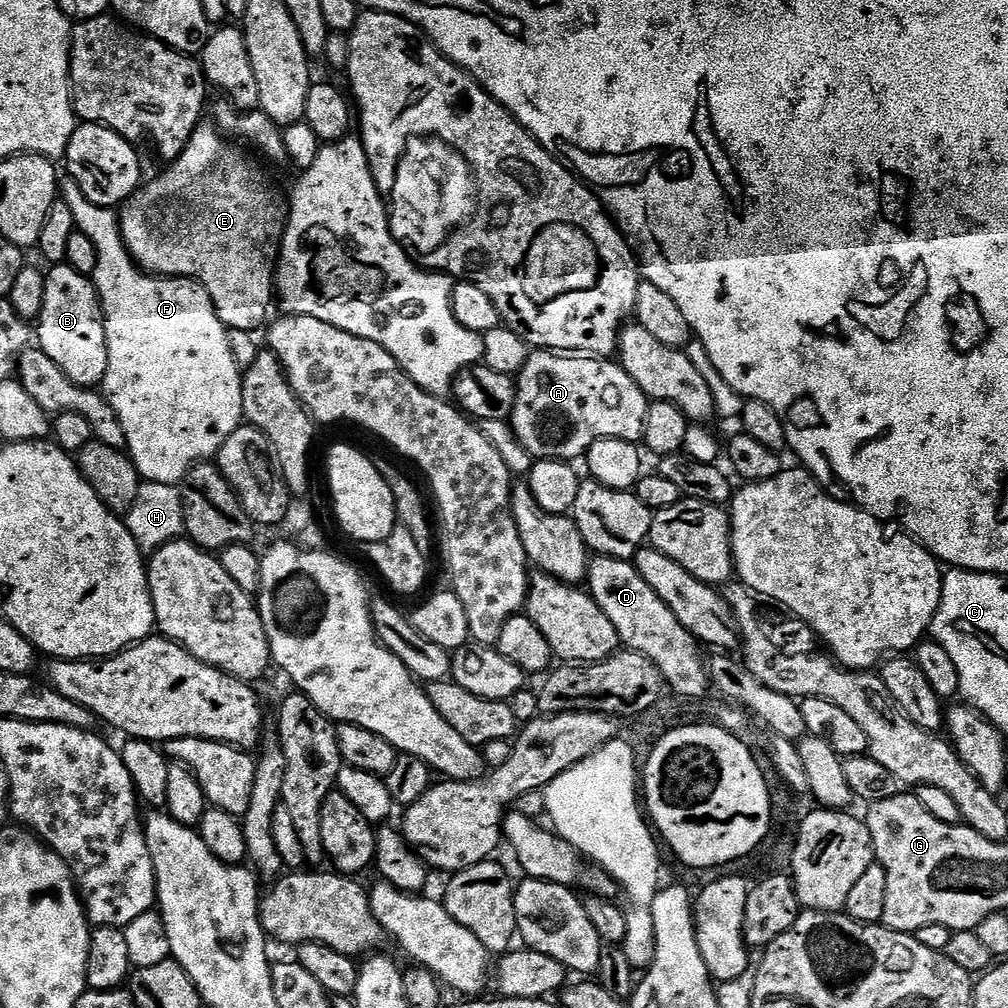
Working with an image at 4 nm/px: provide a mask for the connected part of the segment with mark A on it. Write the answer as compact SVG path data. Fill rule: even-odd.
M532 350L515 381L512 432L536 460L576 462L596 440L618 438L636 442L643 437L650 401L634 378L611 359Z

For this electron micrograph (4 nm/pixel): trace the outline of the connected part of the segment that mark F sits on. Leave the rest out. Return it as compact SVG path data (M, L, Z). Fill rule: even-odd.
M64 174L59 177L58 192L66 202L66 206L70 206L70 214L74 214L76 231L86 234L86 238L90 238L90 242L94 242L94 250L98 250L98 266L90 279L96 286L96 292L100 295L100 308L104 312L104 325L106 326L108 361L106 362L106 374L102 381L102 392L108 405L114 410L114 414L118 414L118 422L122 422L126 451L132 457L134 466L140 471L140 475L145 481L179 485L193 464L211 461L219 453L226 438L230 438L230 434L234 434L234 430L241 428L244 420L242 372L237 368L234 358L230 354L229 329L225 328L224 323L218 318L218 314L214 310L214 302L210 302L210 294L206 294L206 290L201 284L183 278L161 278L141 271L136 261L128 253L128 247L124 245L124 237L120 235L120 221L117 213L113 209L103 208L90 202L90 198L86 198L86 194L82 194L78 182L74 182L72 176Z

